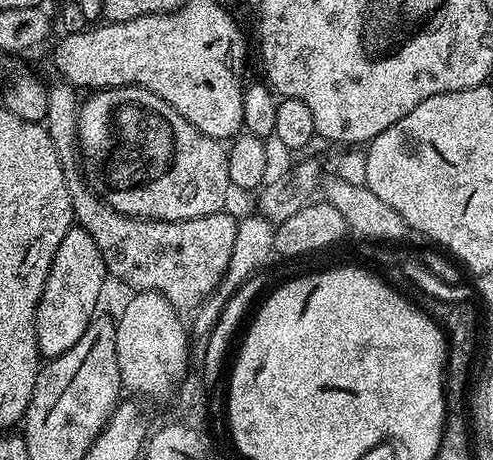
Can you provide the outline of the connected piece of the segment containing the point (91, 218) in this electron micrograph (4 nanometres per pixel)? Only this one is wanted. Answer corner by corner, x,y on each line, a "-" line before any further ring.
54,81
48,87
48,113
44,126
48,137
52,137
52,145
56,145
56,157
60,157
60,165
64,169
64,181
68,185
68,197
72,197
74,221
83,227
96,241
96,249
100,249
100,257
104,257
109,278
119,279
122,283
134,287
135,292
155,291
179,309
196,309
220,285
224,273
228,269
228,261
232,257
232,241
236,241
238,219
226,215
220,210
215,215
205,215
199,219
184,221
164,221
163,219
133,219
131,215
121,215
112,209
94,191
86,185
86,176
82,174
82,165
78,153
78,108
80,95
75,88
65,81

